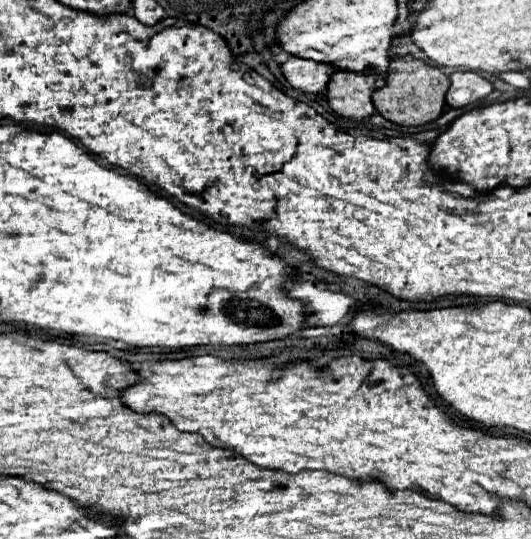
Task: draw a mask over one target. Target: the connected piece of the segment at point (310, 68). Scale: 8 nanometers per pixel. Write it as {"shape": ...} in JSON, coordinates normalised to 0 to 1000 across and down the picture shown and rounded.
{"shape":[[[548,106],[533,117],[533,139],[548,154],[548,161],[574,169],[574,173],[612,173],[616,150],[627,139],[627,124],[612,117],[597,117],[586,109]]]}

